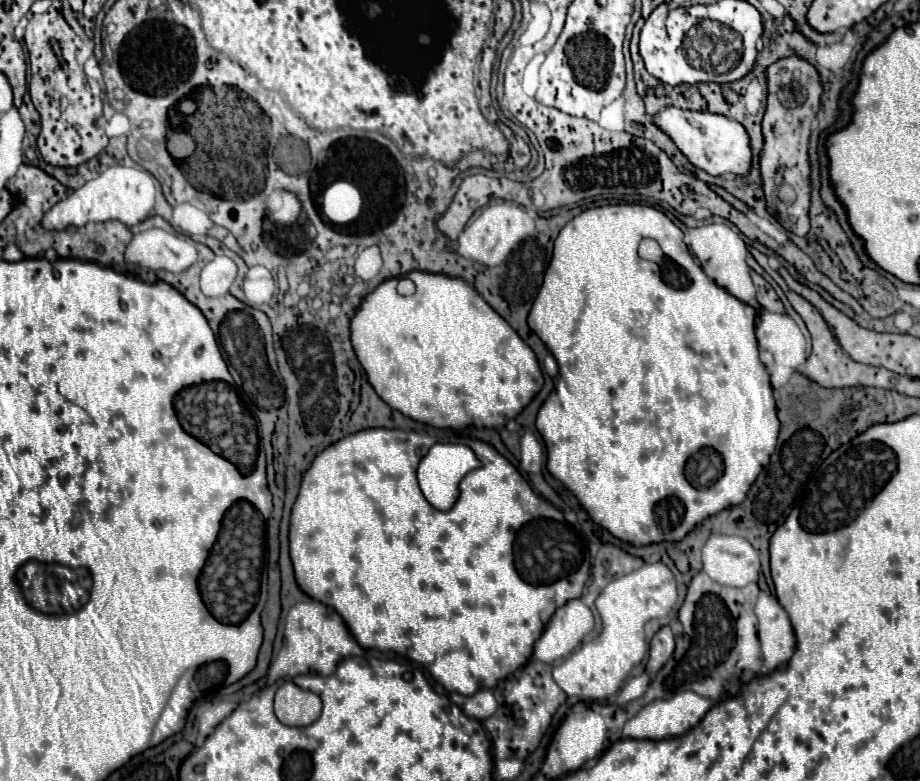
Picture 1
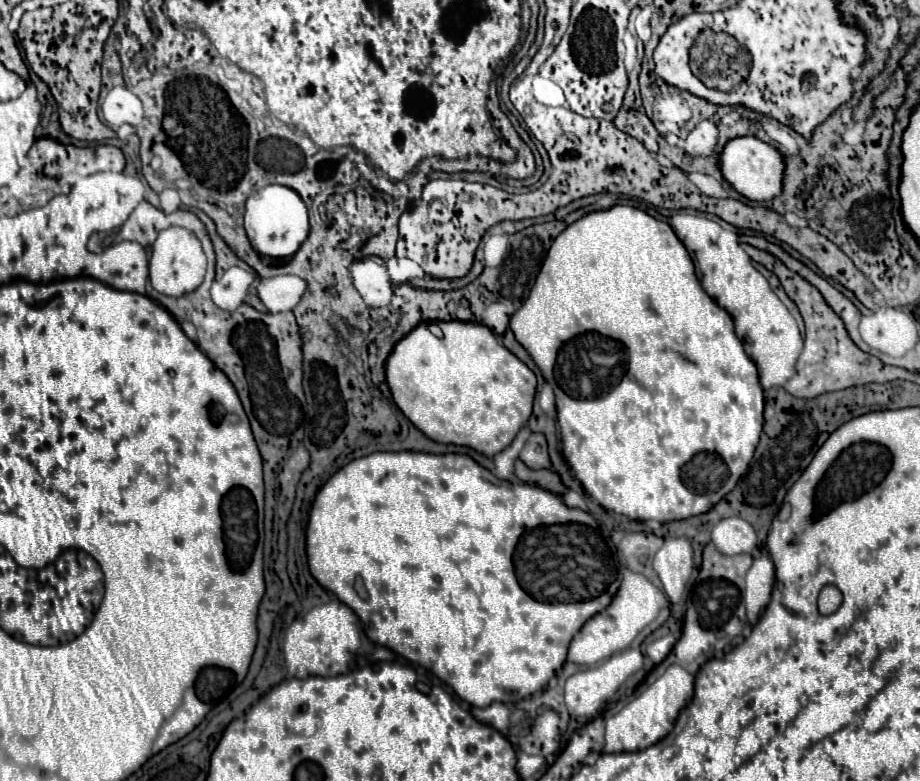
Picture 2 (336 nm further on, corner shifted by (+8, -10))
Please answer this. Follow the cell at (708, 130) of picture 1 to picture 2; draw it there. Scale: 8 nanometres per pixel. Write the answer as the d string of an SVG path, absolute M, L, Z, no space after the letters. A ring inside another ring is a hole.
M736 137L730 139L722 155L718 157L718 167L722 171L722 177L746 199L750 201L770 201L782 191L782 171L784 171L784 161L778 149L772 145L760 141L758 137Z

